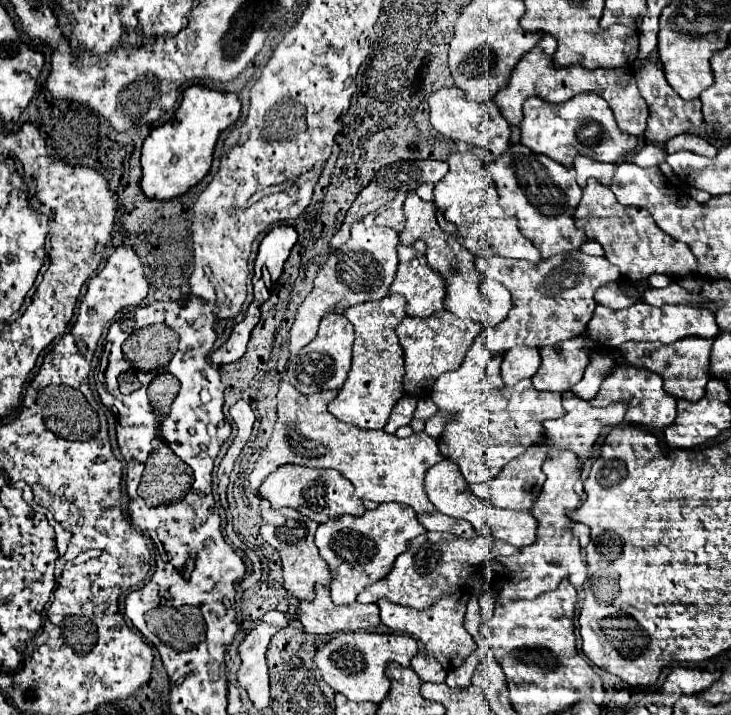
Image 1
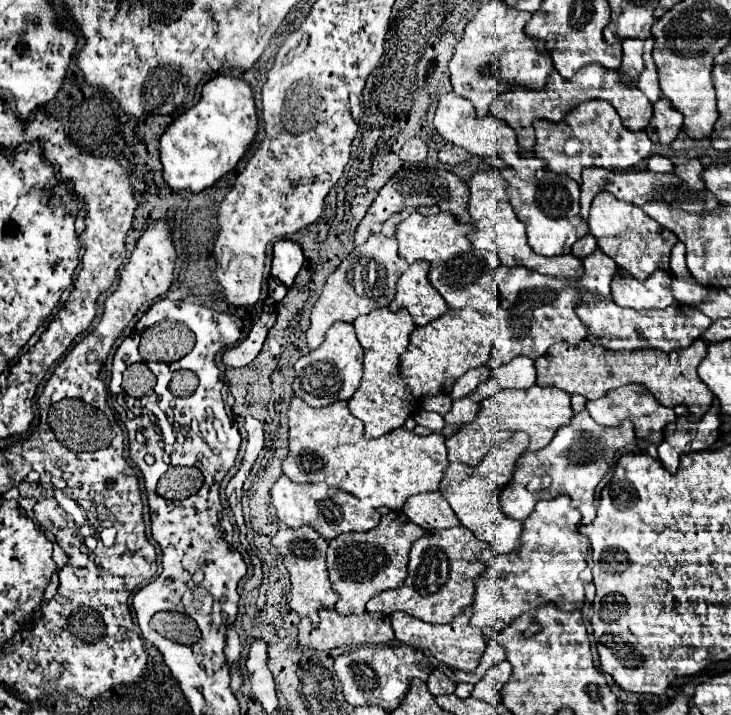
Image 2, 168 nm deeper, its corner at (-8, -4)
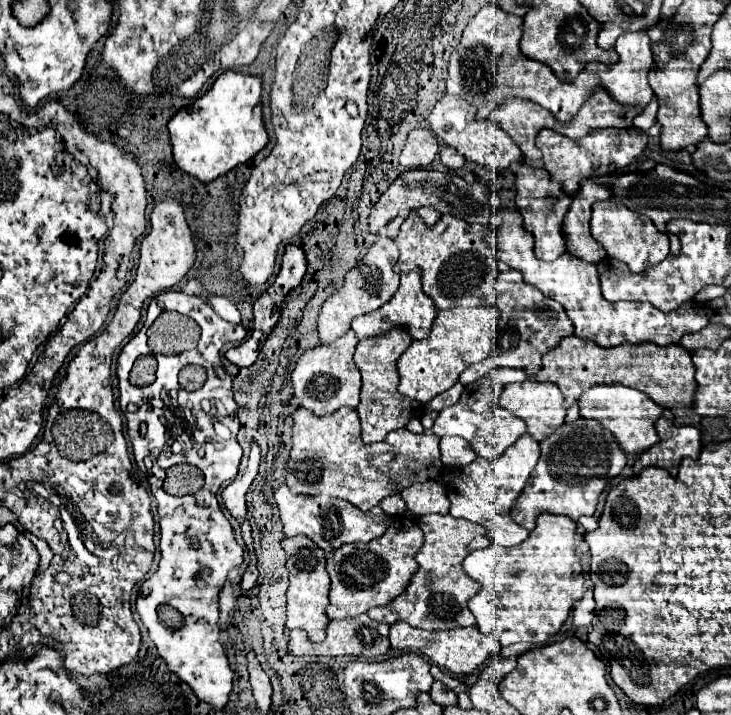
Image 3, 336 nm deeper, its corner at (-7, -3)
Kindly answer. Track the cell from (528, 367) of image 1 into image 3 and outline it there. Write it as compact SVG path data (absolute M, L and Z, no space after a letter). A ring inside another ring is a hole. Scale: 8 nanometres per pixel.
M497 368L491 374L483 376L483 380L477 380L475 384L465 386L465 392L461 394L461 400L449 408L443 408L433 422L433 432L437 436L461 436L469 442L473 452L489 462L495 462L503 456L503 452L515 444L517 438L521 438L527 432L527 424L517 416L497 416L491 414L495 404L499 402L499 394L505 384L509 382L523 382L527 376L523 372L513 368Z

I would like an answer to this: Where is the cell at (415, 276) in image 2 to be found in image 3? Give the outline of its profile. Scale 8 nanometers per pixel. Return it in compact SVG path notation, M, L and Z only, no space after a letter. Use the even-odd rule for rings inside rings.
M413 270L407 274L401 274L401 286L387 304L383 304L379 310L375 310L371 314L363 314L363 316L355 318L351 322L351 330L357 334L359 340L363 340L363 338L381 336L383 332L389 332L393 328L401 328L401 330L409 332L409 336L413 340L423 340L429 336L435 316L437 316L437 308L431 304L429 296L423 296L423 290L421 290L421 274L417 270Z

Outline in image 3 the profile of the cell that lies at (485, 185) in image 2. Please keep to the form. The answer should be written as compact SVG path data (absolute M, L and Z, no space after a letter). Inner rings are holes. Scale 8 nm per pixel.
M507 208L501 212L501 218L503 218L501 228L497 230L495 236L491 236L493 246L497 246L499 260L511 266L513 270L519 270L525 282L539 288L547 298L555 298L557 302L561 302L567 316L573 320L575 336L583 340L593 340L603 348L619 346L625 342L631 344L653 342L659 346L667 346L667 344L677 344L683 334L699 332L709 324L703 306L697 302L683 304L683 308L677 308L675 312L669 314L663 314L651 304L643 304L643 302L607 302L601 294L599 274L595 264L575 260L575 256L569 254L563 254L553 262L543 262L535 258L531 248L531 238L527 232L523 232L523 218L517 214L517 210Z

